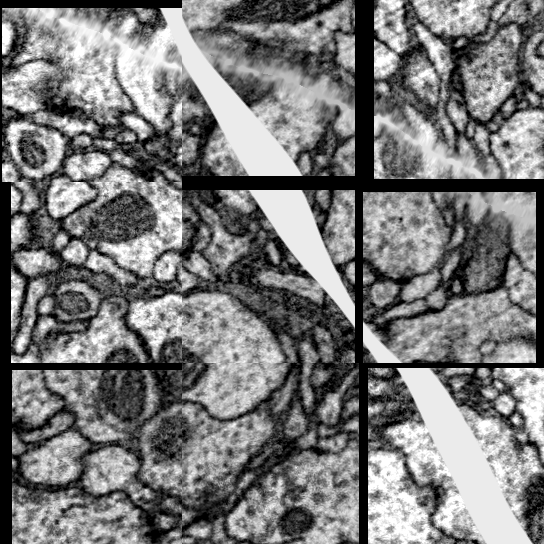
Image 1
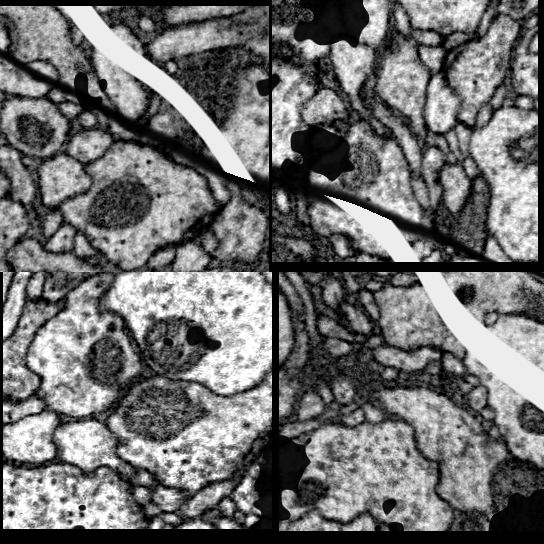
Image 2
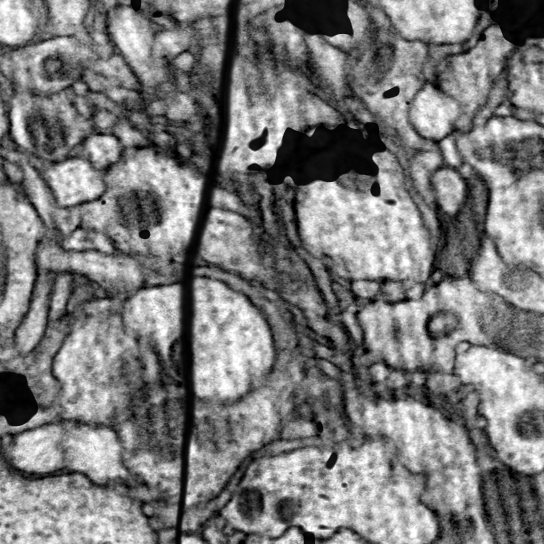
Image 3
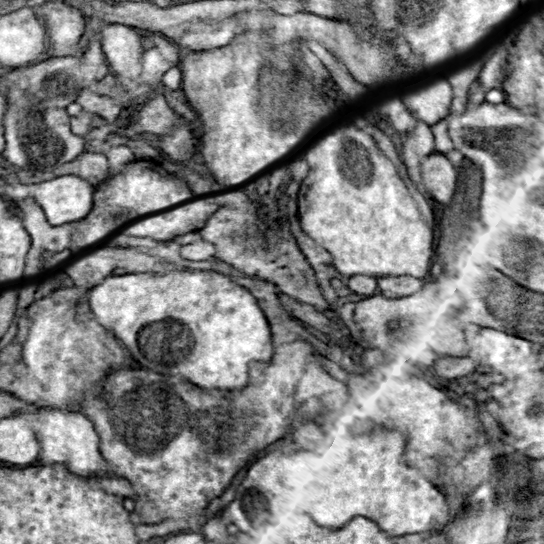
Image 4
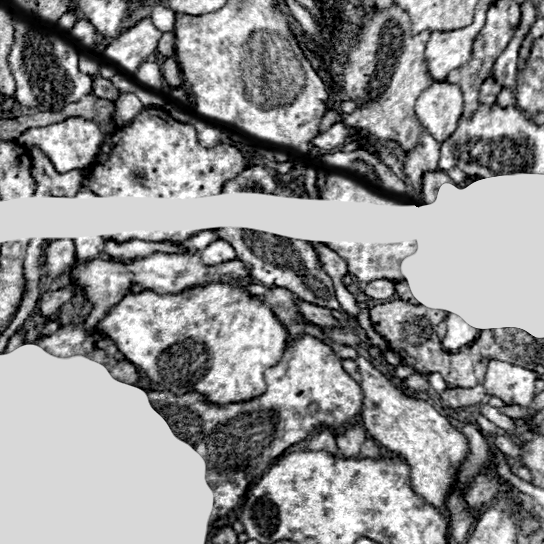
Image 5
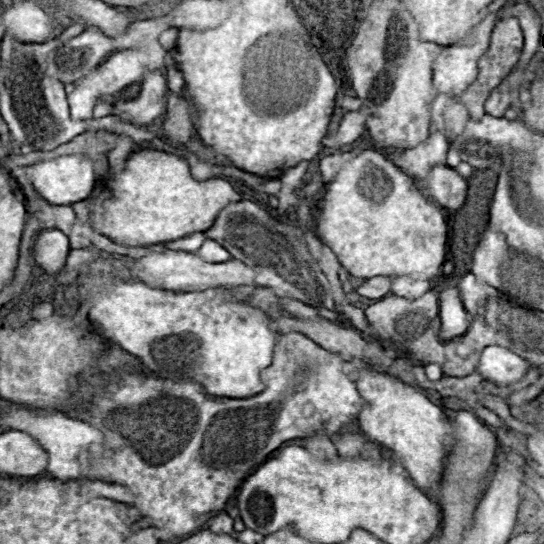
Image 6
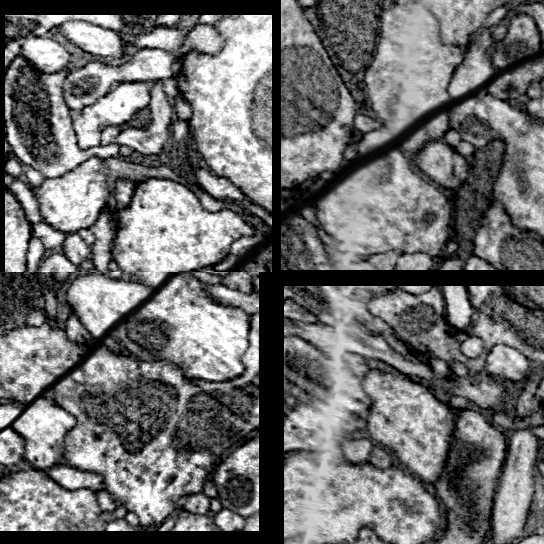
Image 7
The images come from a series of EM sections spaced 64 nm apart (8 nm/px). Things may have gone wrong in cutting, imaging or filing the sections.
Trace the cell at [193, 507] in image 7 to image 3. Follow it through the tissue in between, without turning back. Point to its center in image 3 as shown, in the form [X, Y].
[215, 536]

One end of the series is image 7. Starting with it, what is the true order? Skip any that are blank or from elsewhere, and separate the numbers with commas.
7, 6, 5, 4, 3, 2, 1

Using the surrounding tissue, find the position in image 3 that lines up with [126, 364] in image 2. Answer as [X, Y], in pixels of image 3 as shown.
[151, 374]

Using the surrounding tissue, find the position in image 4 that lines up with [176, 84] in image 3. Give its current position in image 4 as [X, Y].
[164, 100]

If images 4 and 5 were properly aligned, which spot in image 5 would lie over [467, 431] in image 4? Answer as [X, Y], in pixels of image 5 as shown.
[472, 460]

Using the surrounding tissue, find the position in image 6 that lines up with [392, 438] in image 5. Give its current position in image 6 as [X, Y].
[387, 433]

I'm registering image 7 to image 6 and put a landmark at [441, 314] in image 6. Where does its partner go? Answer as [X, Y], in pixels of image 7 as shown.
[447, 312]

